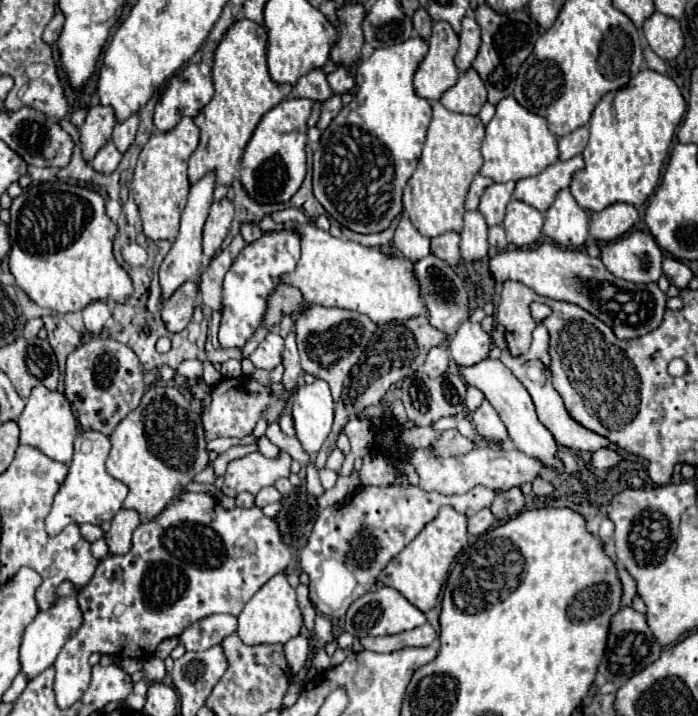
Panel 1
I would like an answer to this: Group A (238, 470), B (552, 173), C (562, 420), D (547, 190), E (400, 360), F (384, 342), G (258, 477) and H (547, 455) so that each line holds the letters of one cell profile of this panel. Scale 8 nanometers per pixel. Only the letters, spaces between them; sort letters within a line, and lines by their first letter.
A G
B D
C
E F
H

